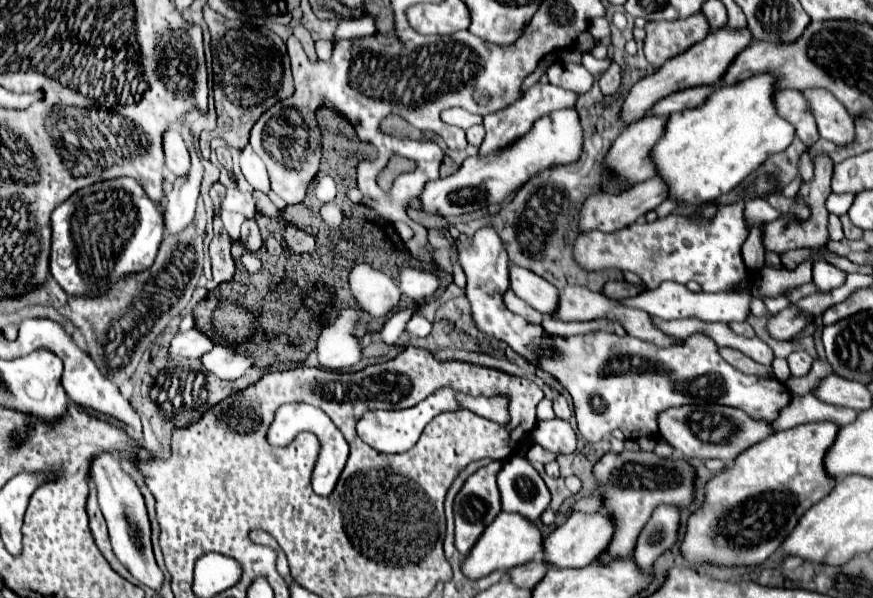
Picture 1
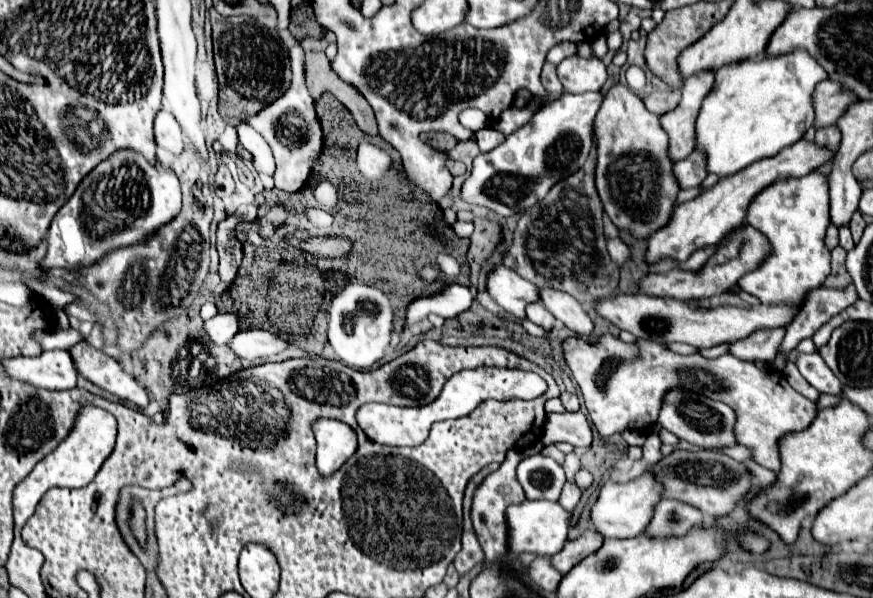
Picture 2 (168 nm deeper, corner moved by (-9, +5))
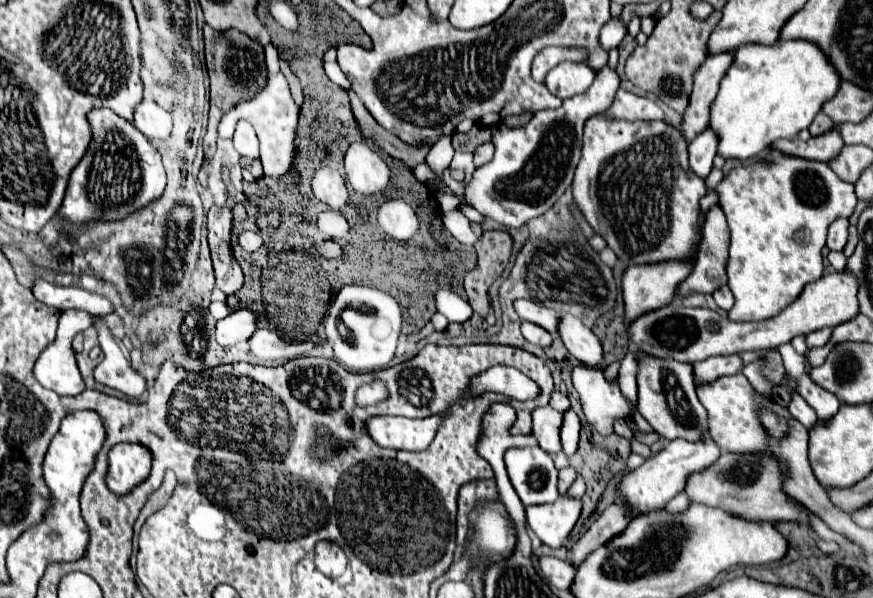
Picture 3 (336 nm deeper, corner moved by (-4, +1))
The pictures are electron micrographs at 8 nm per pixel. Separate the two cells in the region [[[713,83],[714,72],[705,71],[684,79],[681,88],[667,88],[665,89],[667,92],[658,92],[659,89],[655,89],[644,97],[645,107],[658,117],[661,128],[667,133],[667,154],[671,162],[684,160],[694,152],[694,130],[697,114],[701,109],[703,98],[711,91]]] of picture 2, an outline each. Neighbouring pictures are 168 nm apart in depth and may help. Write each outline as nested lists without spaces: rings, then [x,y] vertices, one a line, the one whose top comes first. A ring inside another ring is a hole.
[[[701,72],[684,79],[682,97],[674,110],[658,117],[668,136],[667,154],[671,162],[679,162],[694,152],[695,122],[703,98],[714,83],[714,72]]]
[[[667,88],[665,89],[667,92],[658,92],[658,90],[659,89],[655,89],[654,91],[651,91],[651,93],[643,99],[647,110],[650,110],[650,112],[657,117],[659,117],[660,114],[665,114],[674,110],[682,97],[681,88]]]

